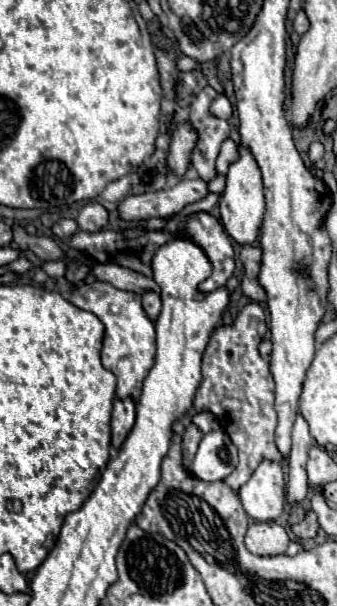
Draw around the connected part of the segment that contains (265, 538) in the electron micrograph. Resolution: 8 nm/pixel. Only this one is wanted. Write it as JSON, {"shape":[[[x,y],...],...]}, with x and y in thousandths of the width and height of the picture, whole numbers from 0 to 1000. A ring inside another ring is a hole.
{"shape":[[[754,861],[730,878],[730,904],[766,917],[843,914],[855,894],[855,878],[819,861]]]}

